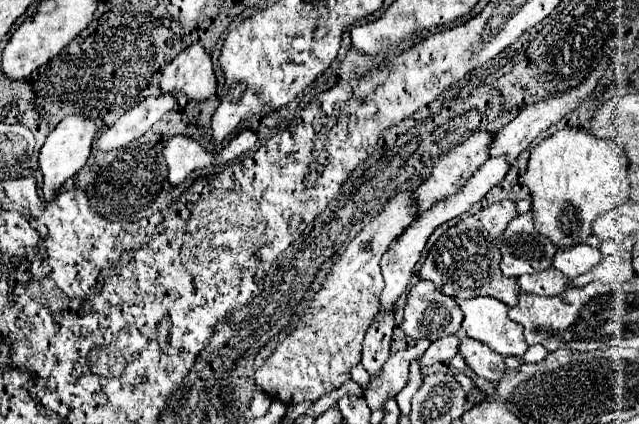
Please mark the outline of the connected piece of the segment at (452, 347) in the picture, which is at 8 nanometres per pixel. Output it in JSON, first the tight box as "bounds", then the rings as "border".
{"bounds":[418,335,460,367],"border":[[[450,335],[446,339],[438,339],[436,343],[432,343],[418,359],[420,367],[428,367],[428,365],[434,365],[438,361],[450,361],[456,353],[458,353],[458,343],[460,339],[456,335]]]}

